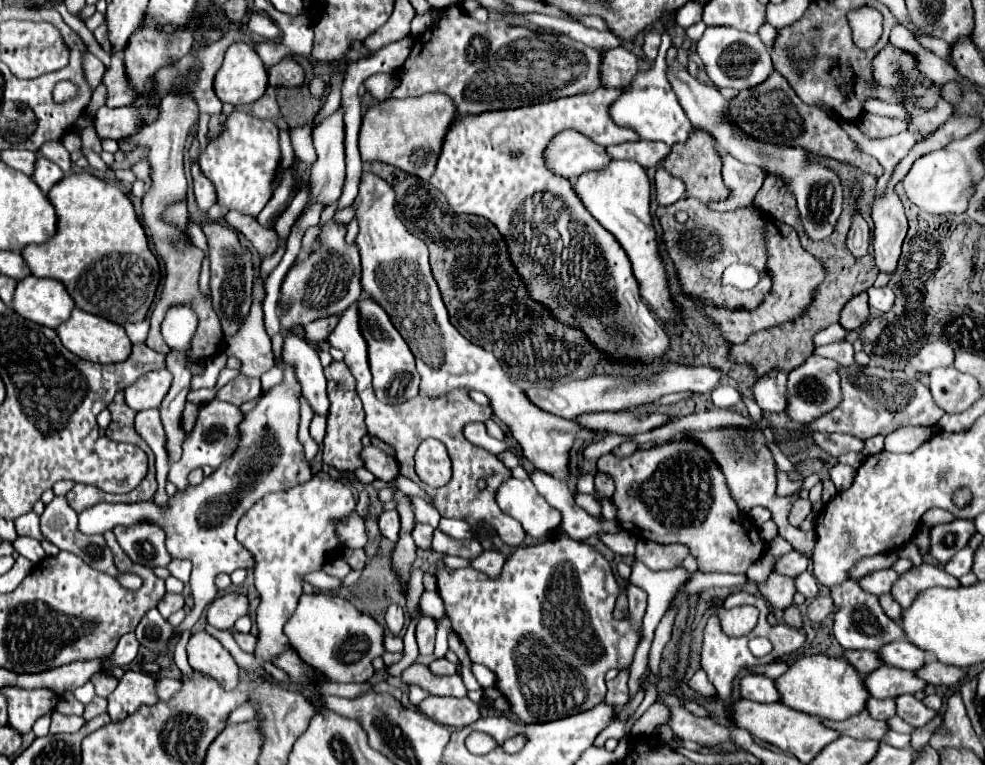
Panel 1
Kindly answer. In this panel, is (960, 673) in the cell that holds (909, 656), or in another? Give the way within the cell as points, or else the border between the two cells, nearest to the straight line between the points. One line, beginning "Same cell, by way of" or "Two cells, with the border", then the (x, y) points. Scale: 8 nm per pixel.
Two cells, with the border (916, 672), (917, 670), (919, 670), (919, 668), (922, 668), (928, 662), (928, 659), (930, 657)

